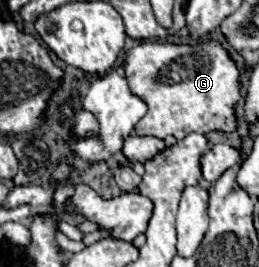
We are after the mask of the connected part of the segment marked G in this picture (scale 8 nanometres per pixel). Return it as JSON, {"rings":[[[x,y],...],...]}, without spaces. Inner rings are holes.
{"rings":[[[143,41],[123,55],[121,65],[125,69],[131,93],[139,95],[149,107],[145,117],[135,125],[137,135],[155,135],[159,139],[173,135],[175,139],[183,139],[189,133],[209,133],[213,129],[233,131],[233,105],[239,101],[239,69],[217,41],[199,41],[197,45]]]}

